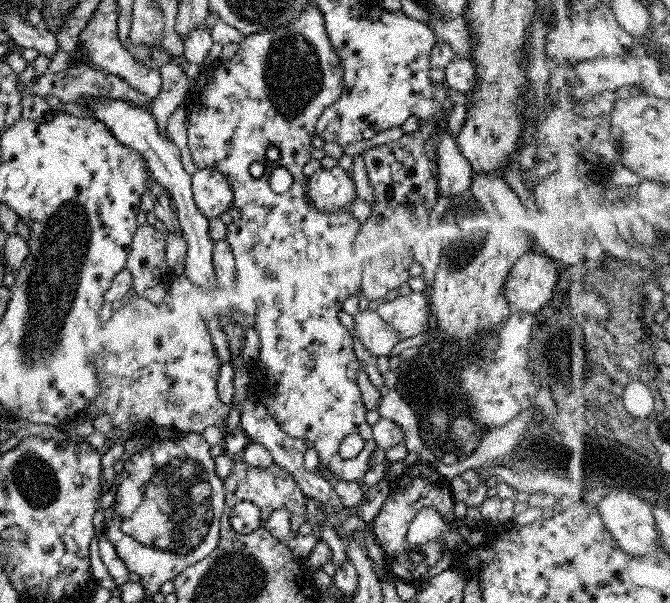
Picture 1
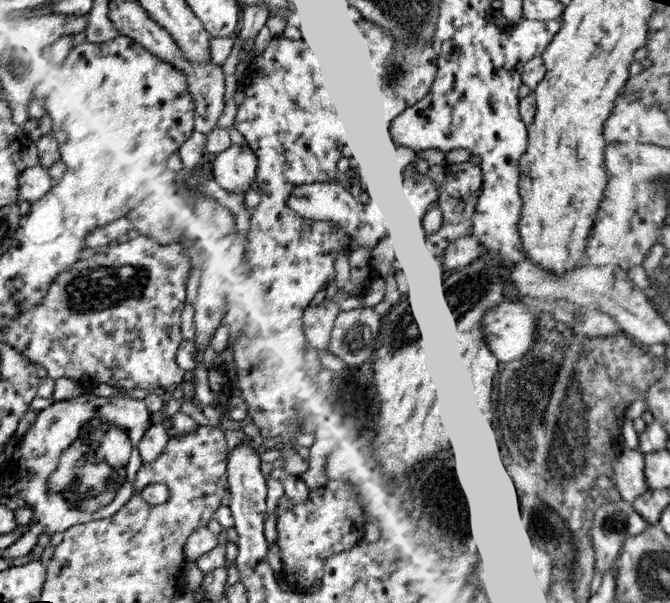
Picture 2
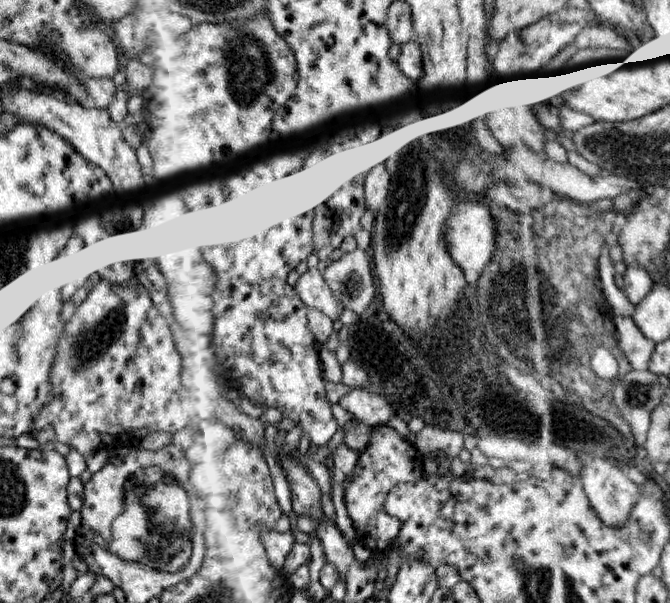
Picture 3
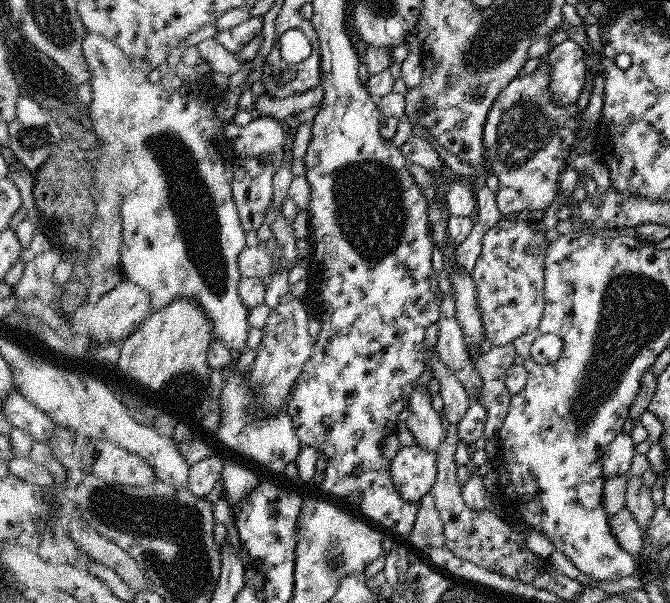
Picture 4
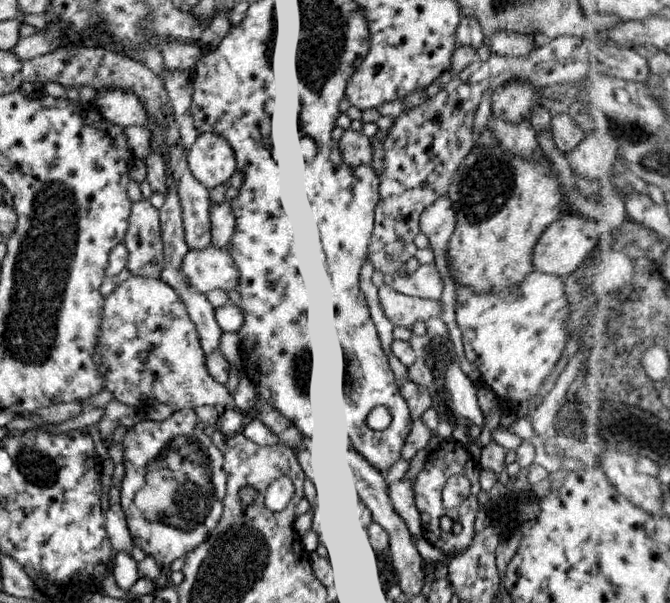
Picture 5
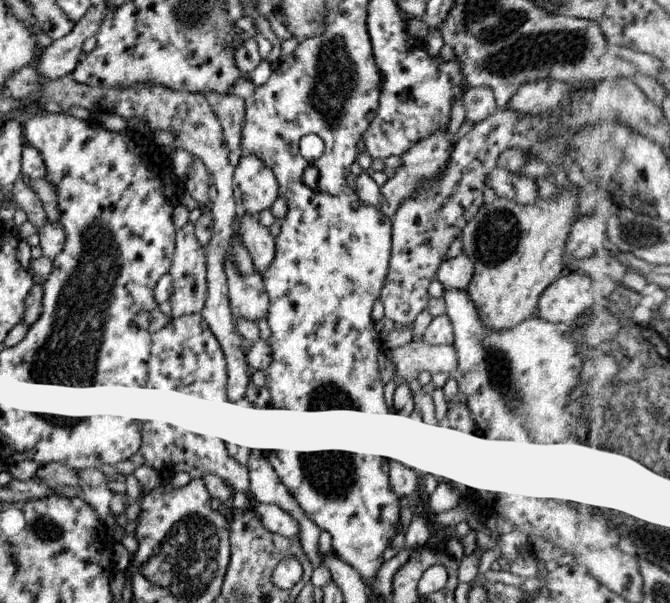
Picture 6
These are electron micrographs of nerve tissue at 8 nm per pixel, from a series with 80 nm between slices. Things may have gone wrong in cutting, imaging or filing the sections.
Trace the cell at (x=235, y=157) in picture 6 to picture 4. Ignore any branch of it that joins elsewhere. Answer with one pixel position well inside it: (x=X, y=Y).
(x=429, y=531)

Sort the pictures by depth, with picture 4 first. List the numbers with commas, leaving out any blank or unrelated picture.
4, 6, 5, 1, 3, 2

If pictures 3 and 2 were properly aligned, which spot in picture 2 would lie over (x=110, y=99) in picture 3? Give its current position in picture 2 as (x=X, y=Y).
(x=220, y=51)

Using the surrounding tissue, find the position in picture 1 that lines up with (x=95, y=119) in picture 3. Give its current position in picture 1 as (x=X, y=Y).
(x=139, y=112)

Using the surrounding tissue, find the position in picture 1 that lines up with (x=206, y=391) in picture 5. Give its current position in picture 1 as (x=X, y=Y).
(x=214, y=412)

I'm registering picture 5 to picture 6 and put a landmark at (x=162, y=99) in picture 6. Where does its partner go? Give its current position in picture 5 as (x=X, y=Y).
(x=110, y=70)

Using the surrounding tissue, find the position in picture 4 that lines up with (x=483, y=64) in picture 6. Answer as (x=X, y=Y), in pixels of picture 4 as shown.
(x=191, y=521)

